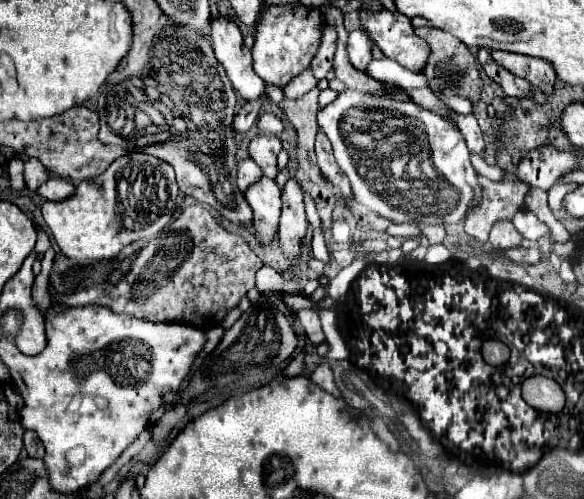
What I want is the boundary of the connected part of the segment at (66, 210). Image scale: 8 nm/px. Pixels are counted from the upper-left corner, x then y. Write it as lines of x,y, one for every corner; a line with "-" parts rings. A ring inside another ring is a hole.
131,152
115,160
103,172
103,186
85,180
77,192
63,202
45,202
41,214
53,238
71,260
79,262
107,262
141,238
139,232
159,232
165,226
163,218
173,218
179,204
179,188
173,168
149,154
-
159,212
165,212
159,214

